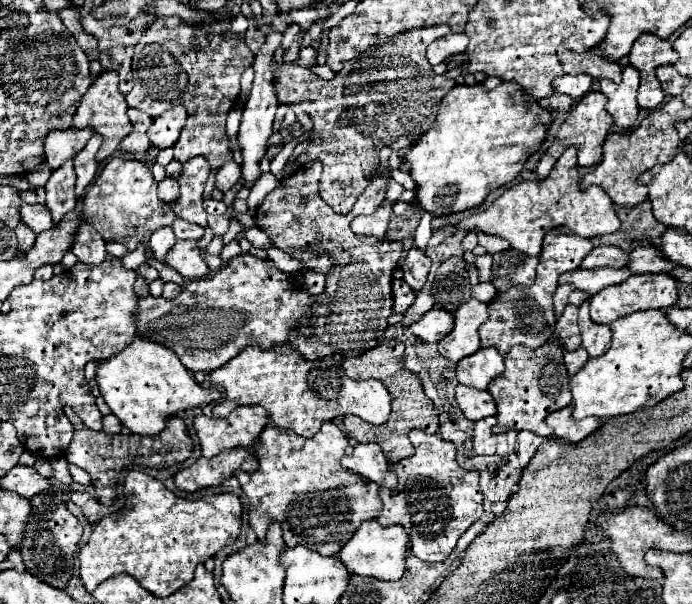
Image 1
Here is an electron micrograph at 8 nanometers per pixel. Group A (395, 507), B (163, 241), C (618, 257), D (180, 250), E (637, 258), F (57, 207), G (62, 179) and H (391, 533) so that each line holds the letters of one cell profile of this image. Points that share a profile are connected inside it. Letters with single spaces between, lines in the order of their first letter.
A
B
C
D
E
F G
H

